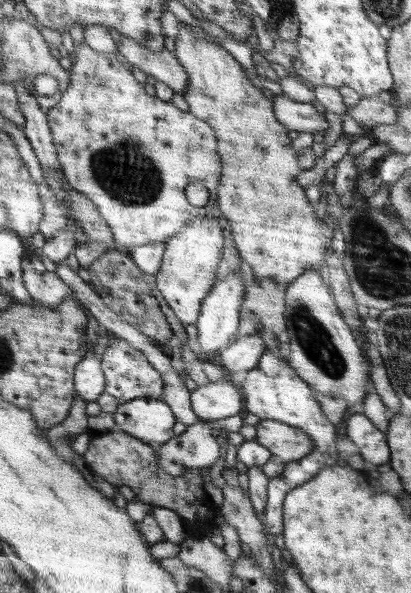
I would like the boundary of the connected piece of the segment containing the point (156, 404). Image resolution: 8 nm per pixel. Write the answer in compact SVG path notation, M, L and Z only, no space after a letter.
M139 398L122 403L112 415L114 424L142 442L158 446L173 436L176 417L161 398Z

